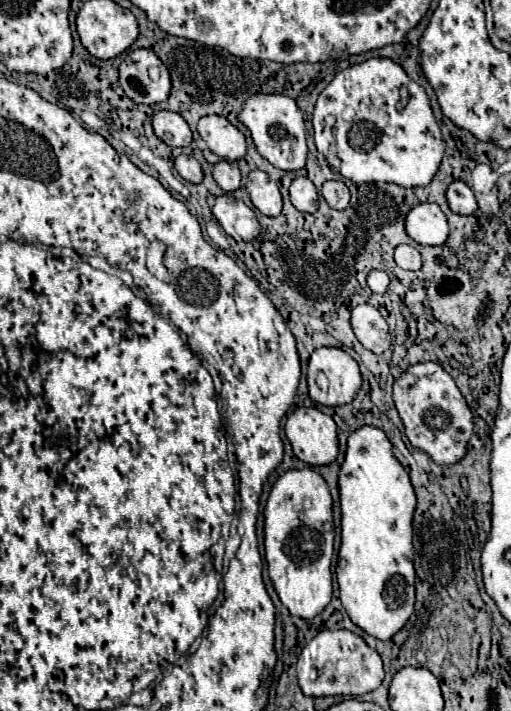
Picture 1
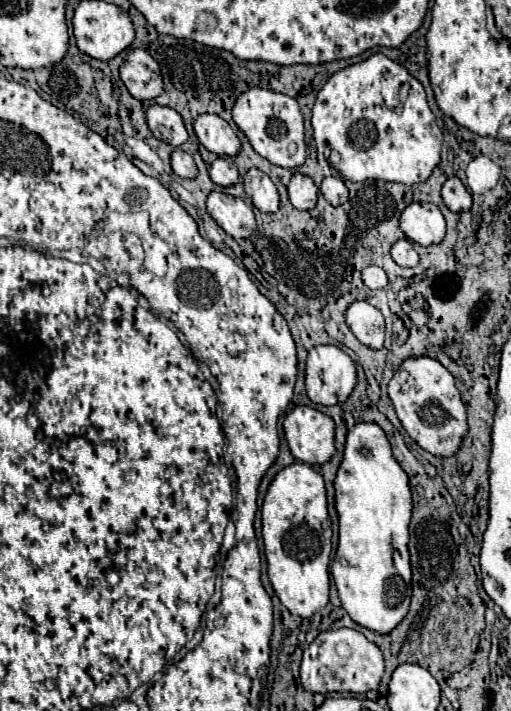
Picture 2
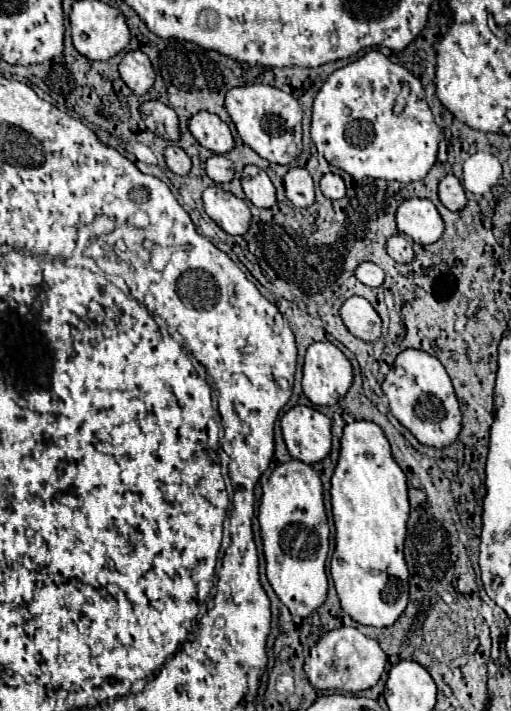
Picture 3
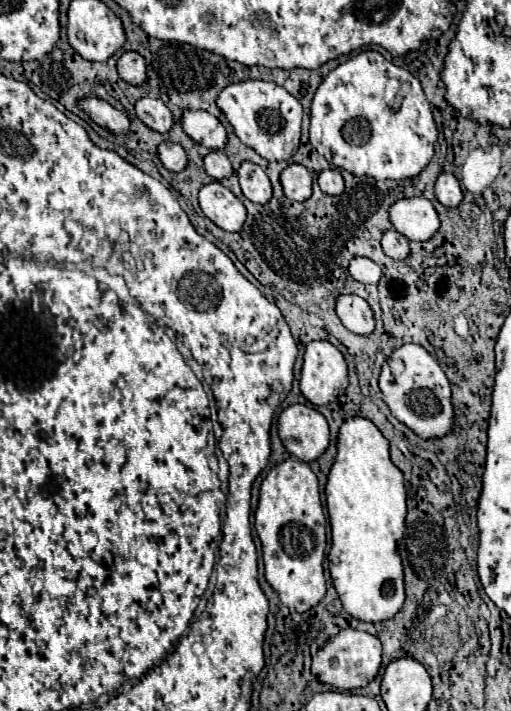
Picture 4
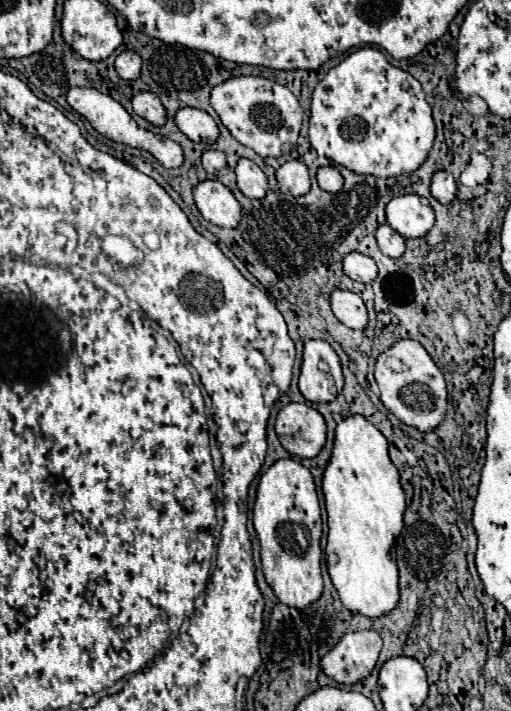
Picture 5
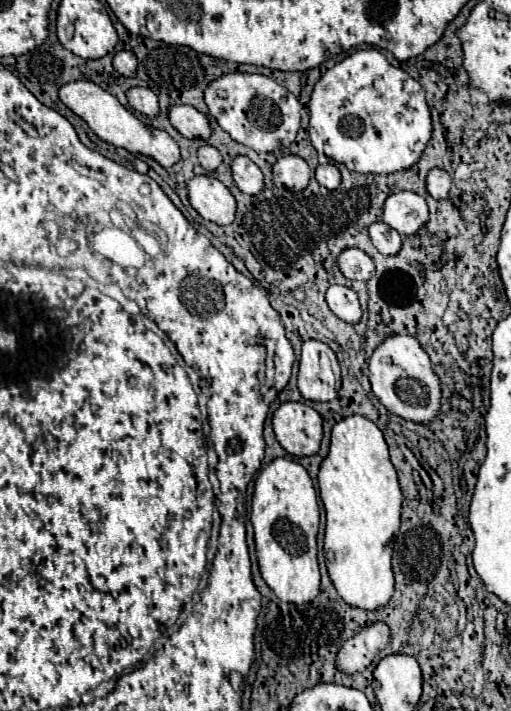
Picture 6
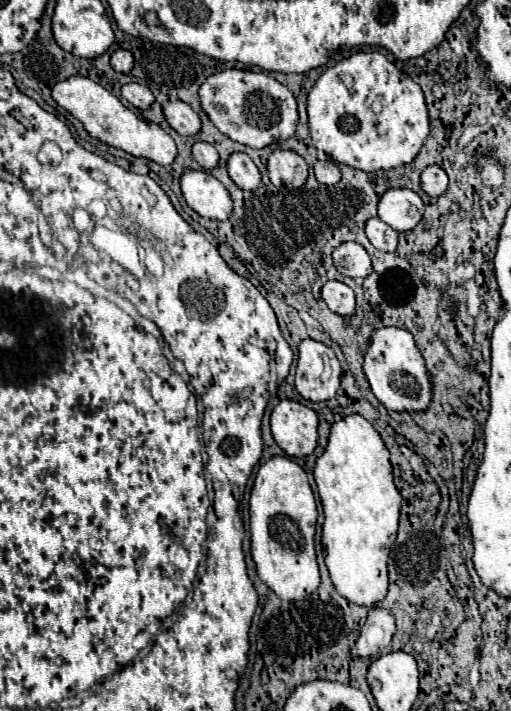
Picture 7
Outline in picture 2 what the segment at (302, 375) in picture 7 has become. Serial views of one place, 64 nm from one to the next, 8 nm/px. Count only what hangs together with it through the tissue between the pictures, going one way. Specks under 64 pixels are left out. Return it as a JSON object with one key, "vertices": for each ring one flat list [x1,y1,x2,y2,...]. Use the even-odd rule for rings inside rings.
{"vertices":[[314,346,306,362,308,398,322,406,346,402,356,386,356,364,338,346]]}

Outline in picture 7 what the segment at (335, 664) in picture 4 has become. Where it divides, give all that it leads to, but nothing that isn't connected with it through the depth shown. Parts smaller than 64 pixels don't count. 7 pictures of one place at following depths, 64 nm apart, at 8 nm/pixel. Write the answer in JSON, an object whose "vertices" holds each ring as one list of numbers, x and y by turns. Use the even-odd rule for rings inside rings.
{"vertices":[[370,608,368,620,362,626,360,638,350,648,352,658,370,658,380,652,380,648,386,648,392,640,392,634,396,632,394,618,384,608]]}

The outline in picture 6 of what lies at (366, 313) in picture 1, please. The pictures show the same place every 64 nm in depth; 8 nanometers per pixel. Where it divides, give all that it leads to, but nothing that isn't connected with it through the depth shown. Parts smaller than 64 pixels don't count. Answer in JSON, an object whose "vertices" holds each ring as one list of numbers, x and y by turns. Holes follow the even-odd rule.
{"vertices":[[334,284,332,288,328,288,326,292,326,302,330,306,330,310,344,322,348,324,358,324,362,318,362,308,358,302,358,296,354,290,346,288,346,286,338,286]]}

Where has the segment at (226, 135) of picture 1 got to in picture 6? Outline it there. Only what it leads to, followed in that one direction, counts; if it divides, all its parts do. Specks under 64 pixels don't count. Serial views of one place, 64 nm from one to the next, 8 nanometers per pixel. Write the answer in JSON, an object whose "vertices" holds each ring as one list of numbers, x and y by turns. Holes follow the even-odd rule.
{"vertices":[[176,104,170,108,170,122,184,138,202,138,208,140,212,136,210,120,204,112,198,112,192,106]]}

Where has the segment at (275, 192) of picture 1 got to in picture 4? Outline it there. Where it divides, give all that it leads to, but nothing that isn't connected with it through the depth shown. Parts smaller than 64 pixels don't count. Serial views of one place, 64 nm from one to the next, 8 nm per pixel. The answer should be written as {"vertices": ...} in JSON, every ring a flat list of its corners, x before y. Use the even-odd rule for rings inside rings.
{"vertices":[[242,162,238,178,244,196,254,204,266,204,272,198,272,184,260,166,252,162]]}

